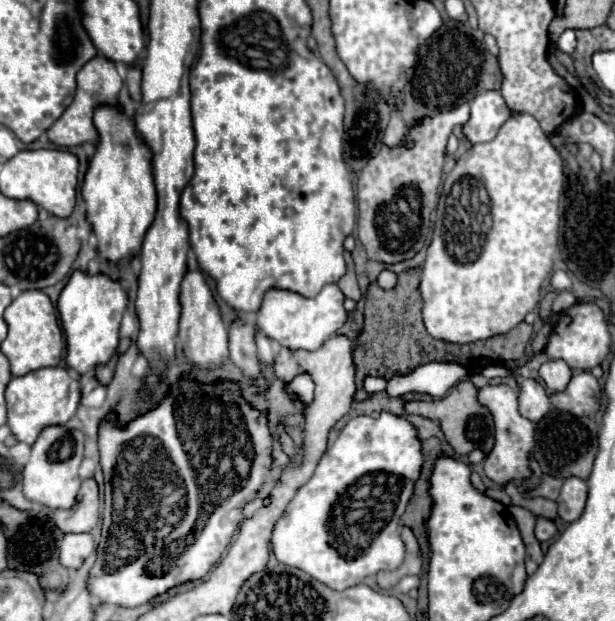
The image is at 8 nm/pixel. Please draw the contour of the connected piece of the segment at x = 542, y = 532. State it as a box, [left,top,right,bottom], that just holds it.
[536,518,556,542]

